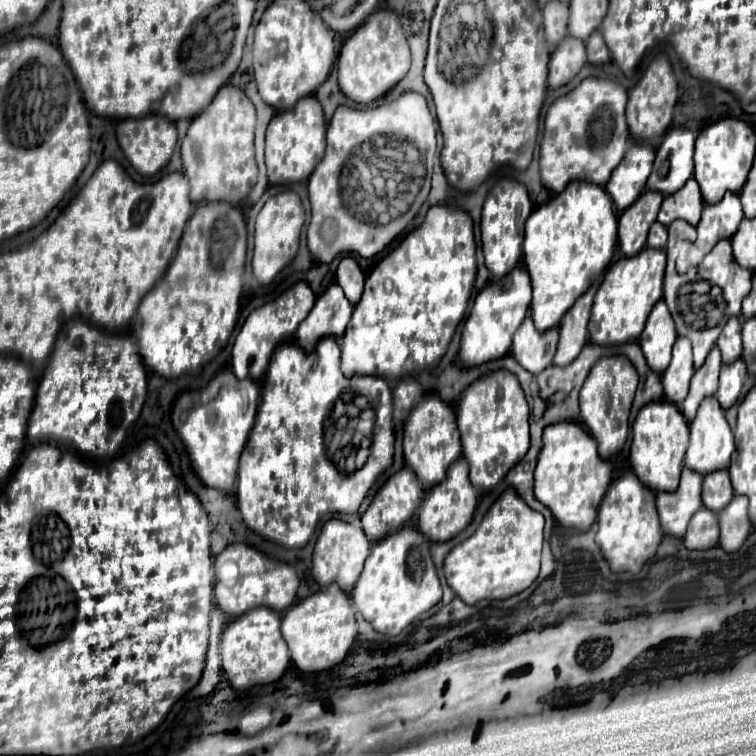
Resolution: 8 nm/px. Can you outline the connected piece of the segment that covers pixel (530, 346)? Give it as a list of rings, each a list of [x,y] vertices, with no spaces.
[[[528,316],[514,334],[510,354],[518,360],[518,364],[522,364],[522,368],[526,368],[532,374],[538,374],[552,364],[556,346],[558,346],[558,328],[538,332],[534,328],[532,318]]]

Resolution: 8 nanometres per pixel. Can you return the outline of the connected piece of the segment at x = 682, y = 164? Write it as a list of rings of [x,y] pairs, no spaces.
[[[672,128],[656,150],[654,172],[646,184],[648,190],[664,196],[678,192],[694,172],[694,134],[688,128]]]

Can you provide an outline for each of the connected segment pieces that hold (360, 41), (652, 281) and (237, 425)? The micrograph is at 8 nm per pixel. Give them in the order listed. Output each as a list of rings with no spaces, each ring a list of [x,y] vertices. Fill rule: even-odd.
[[[376,10],[368,20],[352,32],[344,42],[338,56],[338,84],[340,90],[358,104],[368,104],[382,98],[398,84],[410,70],[410,48],[400,26],[398,16],[392,10]]]
[[[644,248],[640,254],[630,258],[620,258],[614,262],[594,296],[592,316],[588,324],[590,340],[594,344],[626,344],[636,342],[636,338],[642,334],[642,328],[646,326],[646,316],[650,314],[650,308],[662,298],[662,280],[664,280],[664,268],[666,268],[666,252]]]
[[[220,372],[204,390],[188,390],[172,408],[172,424],[182,438],[196,476],[208,486],[230,494],[238,474],[238,460],[254,426],[258,410],[258,386],[254,380],[238,380],[232,372]]]

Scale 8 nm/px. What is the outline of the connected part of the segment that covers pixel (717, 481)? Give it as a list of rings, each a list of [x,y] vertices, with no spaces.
[[[716,470],[704,476],[702,500],[706,508],[710,508],[712,512],[720,512],[722,508],[726,508],[726,504],[730,504],[732,498],[734,498],[734,490],[726,470]]]

